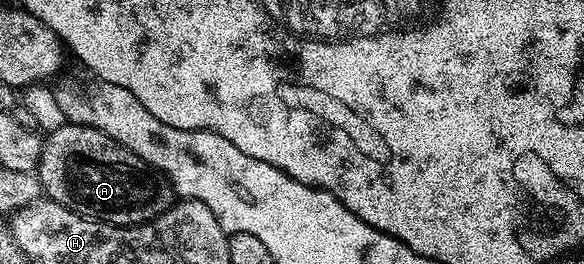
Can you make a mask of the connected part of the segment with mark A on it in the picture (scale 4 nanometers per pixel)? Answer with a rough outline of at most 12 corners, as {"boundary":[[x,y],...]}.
{"boundary":[[100,129],[46,134],[42,192],[82,217],[143,225],[171,182]]}

